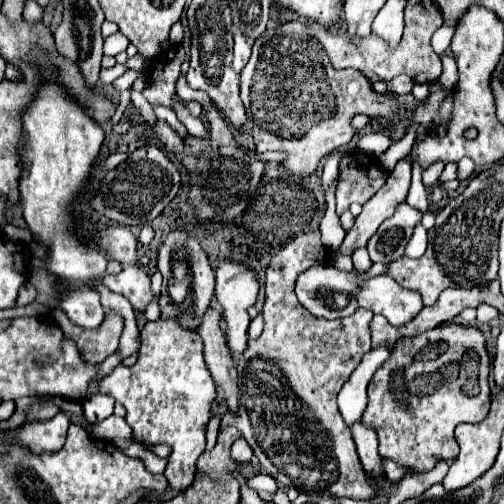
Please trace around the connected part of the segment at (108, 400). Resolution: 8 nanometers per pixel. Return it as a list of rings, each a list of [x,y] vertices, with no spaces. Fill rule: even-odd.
[[[97,393],[84,400],[84,416],[91,423],[99,423],[113,414],[114,405],[113,397]]]

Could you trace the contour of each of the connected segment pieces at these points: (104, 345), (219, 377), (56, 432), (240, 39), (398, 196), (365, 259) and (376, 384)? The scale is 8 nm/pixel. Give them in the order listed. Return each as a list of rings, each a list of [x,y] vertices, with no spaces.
[[[61,311],[55,313],[55,319],[63,319],[65,321],[61,325],[63,333],[77,343],[81,355],[89,363],[105,361],[105,357],[109,357],[119,347],[119,337],[123,333],[123,317],[117,315],[115,311],[105,313],[105,319],[103,319],[103,323],[97,329],[77,327]]]
[[[207,309],[201,325],[193,331],[203,339],[205,345],[205,363],[211,371],[213,379],[223,389],[223,399],[227,407],[237,407],[237,371],[235,371],[235,359],[227,347],[227,337],[219,327],[221,317],[215,309]]]
[[[57,413],[53,419],[47,419],[47,421],[25,423],[19,431],[7,430],[4,436],[23,441],[23,445],[27,445],[33,453],[59,451],[65,443],[67,427],[69,427],[69,417],[65,413]]]
[[[239,31],[239,33],[235,35],[235,59],[233,59],[233,67],[235,67],[237,73],[247,65],[249,55],[251,55],[251,43],[249,43],[249,39],[245,39],[245,35]]]
[[[399,161],[397,167],[389,173],[387,183],[363,205],[363,211],[355,219],[355,225],[347,231],[341,251],[351,255],[351,247],[355,247],[355,243],[367,245],[367,239],[377,231],[377,227],[393,215],[395,207],[401,201],[405,201],[409,185],[411,185],[411,163]]]
[[[355,247],[353,249],[353,267],[355,269],[359,269],[359,271],[365,271],[365,269],[369,269],[369,265],[371,265],[371,259],[369,259],[369,255],[367,255],[367,249],[365,247]]]
[[[443,323],[395,343],[391,359],[373,375],[363,423],[377,429],[379,455],[421,473],[437,461],[459,455],[453,429],[459,423],[479,423],[489,413],[489,355],[477,327]]]

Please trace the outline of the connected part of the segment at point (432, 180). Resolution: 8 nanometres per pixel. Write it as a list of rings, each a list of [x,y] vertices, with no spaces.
[[[437,161],[437,163],[433,163],[433,165],[429,165],[425,171],[423,171],[423,185],[427,187],[427,189],[431,189],[435,183],[437,183],[437,179],[439,179],[439,175],[443,173],[443,163],[441,161]]]

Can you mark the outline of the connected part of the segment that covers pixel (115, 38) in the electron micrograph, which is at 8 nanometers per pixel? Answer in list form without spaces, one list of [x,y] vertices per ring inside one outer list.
[[[121,32],[109,36],[104,40],[103,53],[106,56],[115,57],[121,52],[126,51],[130,41]]]

